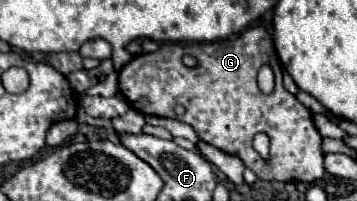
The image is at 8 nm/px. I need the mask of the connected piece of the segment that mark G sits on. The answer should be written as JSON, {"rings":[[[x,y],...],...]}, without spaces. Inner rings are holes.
{"rings":[[[262,25],[248,27],[240,35],[234,35],[224,41],[214,41],[214,43],[162,43],[158,51],[154,53],[142,53],[132,57],[120,71],[118,71],[118,87],[120,93],[130,101],[130,105],[144,113],[144,115],[158,115],[158,117],[170,117],[178,119],[182,123],[188,123],[194,127],[198,137],[226,153],[236,153],[248,169],[252,169],[260,179],[268,181],[304,181],[312,183],[324,177],[324,151],[322,151],[322,137],[318,129],[314,127],[312,113],[304,109],[304,105],[296,99],[296,95],[288,93],[282,85],[282,69],[274,69],[276,75],[276,87],[272,93],[262,93],[256,83],[256,73],[262,65],[272,63],[274,55],[274,45],[272,37]],[[184,55],[192,55],[198,65],[196,67],[186,67],[182,63]],[[174,105],[184,105],[186,113],[176,115]],[[264,131],[270,137],[270,157],[262,159],[254,149],[252,149],[252,137]]]}

